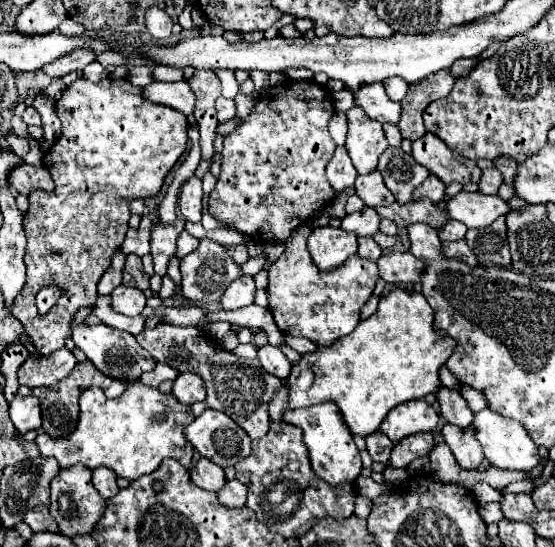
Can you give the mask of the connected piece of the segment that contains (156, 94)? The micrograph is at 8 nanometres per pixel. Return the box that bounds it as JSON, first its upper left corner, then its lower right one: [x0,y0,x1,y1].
[144,80,196,116]

